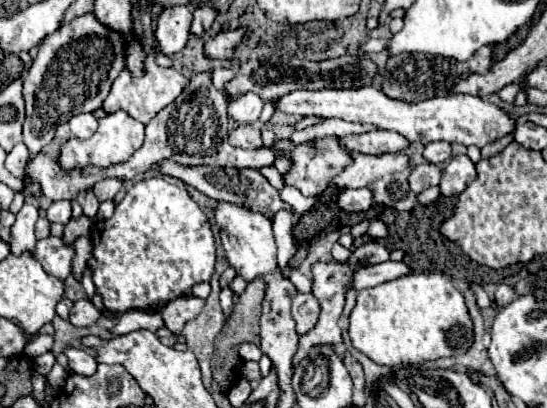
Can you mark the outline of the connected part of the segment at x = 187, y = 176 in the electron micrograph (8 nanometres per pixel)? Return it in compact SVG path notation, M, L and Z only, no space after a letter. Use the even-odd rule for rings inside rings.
M173 160L161 162L161 164L159 164L159 170L161 170L163 174L169 174L169 176L173 176L173 178L183 180L185 184L189 184L189 186L201 190L201 192L207 194L207 196L221 198L221 200L225 200L225 202L231 202L231 204L249 208L251 212L259 212L259 214L267 216L269 220L273 220L273 216L275 216L279 210L291 212L291 206L281 200L279 192L267 182L265 176L261 176L259 170L251 170L251 168L243 168L243 170L237 170L237 168L213 168L213 166L187 168L187 166L175 164Z

